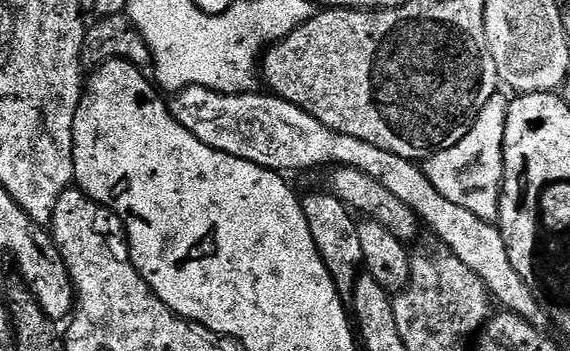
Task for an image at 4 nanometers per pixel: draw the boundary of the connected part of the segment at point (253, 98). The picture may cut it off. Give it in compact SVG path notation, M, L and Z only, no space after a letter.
M187 86L185 90L177 90L171 95L170 112L174 116L174 120L178 120L178 124L182 124L182 128L186 128L186 132L193 134L202 144L206 144L218 152L238 156L238 160L250 160L250 164L258 164L267 170L277 172L312 170L315 166L332 162L330 165L333 167L349 166L350 168L358 168L358 172L366 172L366 176L378 180L378 184L382 184L382 188L390 188L390 192L394 192L394 196L398 196L398 200L402 200L402 204L410 207L421 223L425 227L429 226L440 237L437 239L447 246L454 256L458 256L458 260L462 260L462 264L466 264L466 268L470 268L470 272L474 272L484 281L489 295L495 301L497 298L503 309L509 310L511 314L522 316L535 326L544 328L549 325L550 319L541 302L536 299L536 294L522 280L522 276L518 276L518 272L514 272L514 264L510 264L510 256L506 252L506 244L504 237L500 235L499 225L474 216L474 212L470 212L470 208L458 208L458 204L450 204L450 200L446 200L446 196L442 196L442 192L438 192L438 188L434 188L434 184L430 184L427 173L421 167L420 170L416 167L419 165L413 159L394 156L394 152L386 152L386 148L374 148L374 144L366 144L366 140L354 140L354 136L334 132L330 128L326 128L326 124L314 120L314 116L310 116L310 112L302 112L302 108L276 97L271 92L260 93L220 94L210 88Z

